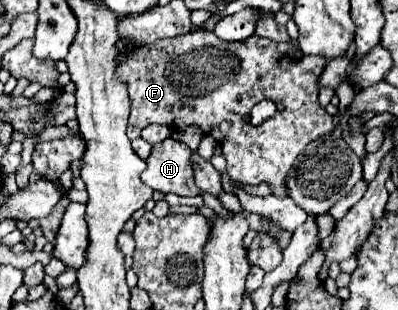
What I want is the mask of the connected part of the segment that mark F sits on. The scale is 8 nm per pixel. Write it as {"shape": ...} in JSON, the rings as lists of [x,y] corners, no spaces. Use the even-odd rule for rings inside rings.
{"shape":[[[190,31],[186,35],[156,41],[152,45],[144,45],[132,51],[126,61],[118,65],[115,74],[128,85],[132,113],[128,121],[128,137],[140,137],[140,131],[150,123],[166,125],[170,129],[184,129],[186,125],[200,125],[206,135],[212,135],[220,147],[222,155],[226,157],[226,171],[232,181],[242,185],[260,185],[262,181],[270,183],[274,195],[284,197],[286,185],[284,175],[296,161],[298,153],[314,141],[316,137],[332,131],[332,117],[324,107],[318,103],[318,77],[326,67],[324,57],[302,57],[302,59],[288,59],[286,55],[278,53],[274,41],[266,41],[264,37],[252,35],[246,41],[220,41],[214,33],[208,31]],[[262,99],[272,99],[274,103],[284,103],[284,113],[276,113],[272,119],[264,121],[260,127],[254,127],[244,121],[250,109],[260,103]]]}

